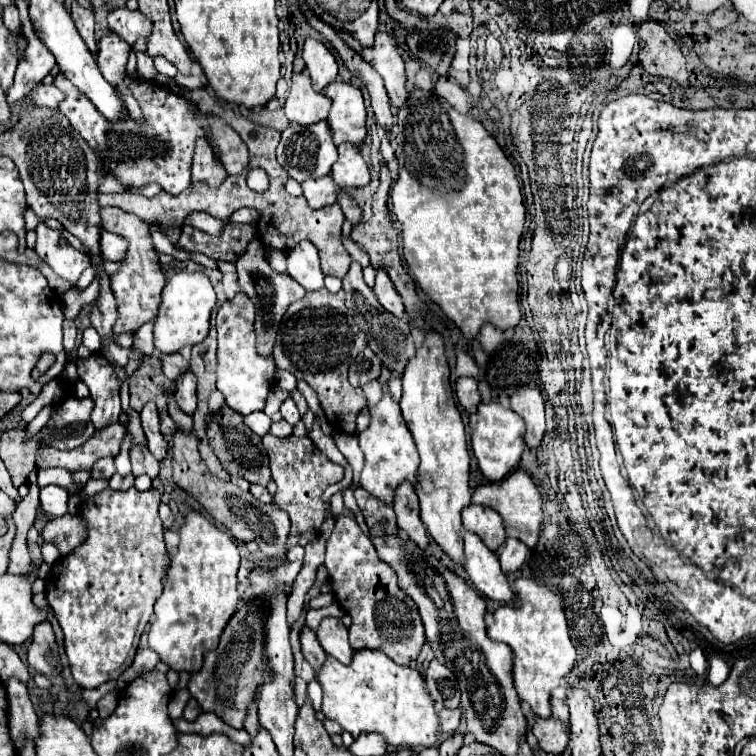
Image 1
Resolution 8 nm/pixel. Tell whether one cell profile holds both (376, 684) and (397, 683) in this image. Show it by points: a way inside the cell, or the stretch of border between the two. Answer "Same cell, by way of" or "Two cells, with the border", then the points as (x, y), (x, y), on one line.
Same cell, by way of (386, 681)

